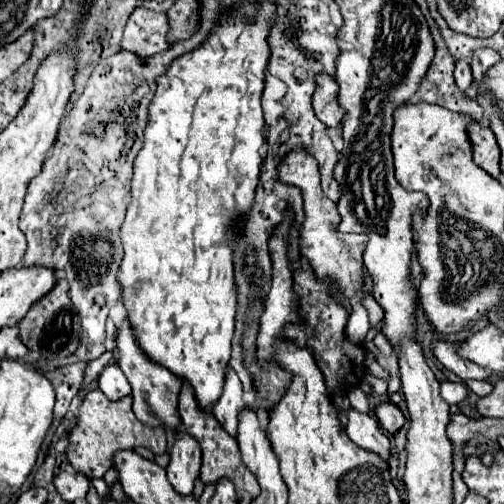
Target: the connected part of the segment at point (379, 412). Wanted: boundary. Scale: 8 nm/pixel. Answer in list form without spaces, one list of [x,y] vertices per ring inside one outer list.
[[[380,403],[376,407],[376,419],[378,419],[380,427],[390,435],[398,433],[402,429],[402,425],[406,423],[402,411],[394,403]]]

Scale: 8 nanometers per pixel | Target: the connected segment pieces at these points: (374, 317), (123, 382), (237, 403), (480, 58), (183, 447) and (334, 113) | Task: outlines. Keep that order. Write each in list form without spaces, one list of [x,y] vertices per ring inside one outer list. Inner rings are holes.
[[[364,293],[364,307],[366,307],[368,315],[370,315],[370,323],[372,323],[372,325],[376,325],[376,323],[384,317],[382,307],[380,307],[380,305],[374,301],[374,297],[368,295],[368,293]]]
[[[108,365],[100,379],[98,379],[98,385],[102,389],[102,393],[110,399],[120,399],[124,395],[130,395],[132,393],[132,387],[126,379],[126,375],[122,373],[122,369],[118,365]]]
[[[234,371],[228,373],[226,383],[224,383],[224,393],[220,401],[212,407],[212,415],[218,419],[218,423],[224,427],[228,435],[236,439],[238,431],[238,413],[242,411],[244,401],[242,401],[242,385],[240,379],[236,377]]]
[[[476,49],[474,57],[472,57],[472,75],[474,75],[474,81],[482,79],[482,75],[492,65],[498,63],[498,59],[500,59],[500,55],[494,49]]]
[[[180,429],[178,435],[174,435],[174,443],[170,449],[170,465],[166,467],[168,481],[180,495],[192,495],[194,481],[200,473],[200,463],[202,459],[196,439]]]
[[[328,75],[318,77],[318,89],[312,96],[312,107],[318,119],[326,127],[338,127],[344,119],[342,107],[338,105],[338,83]]]

